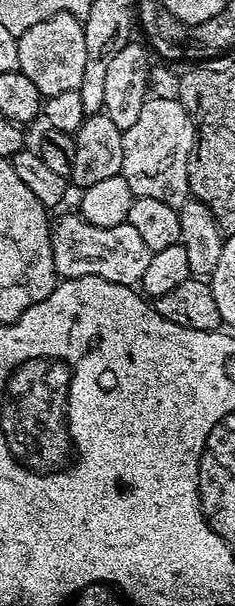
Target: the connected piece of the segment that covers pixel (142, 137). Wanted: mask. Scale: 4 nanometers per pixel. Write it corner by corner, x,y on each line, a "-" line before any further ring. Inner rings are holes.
150,97
144,107
140,107
140,115
125,126
122,142
124,163
120,175
135,197
160,199
160,203
168,203
168,207
176,210
191,200
188,163
196,144
196,126
181,100

